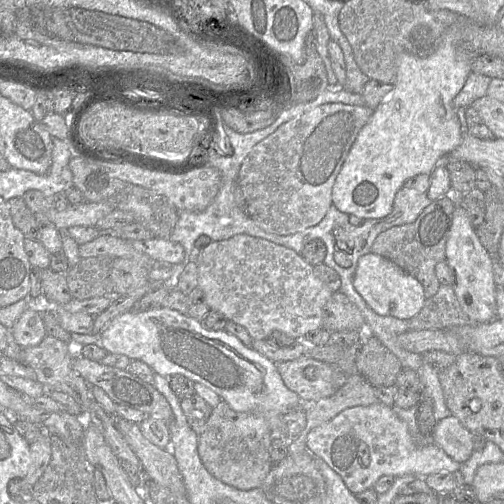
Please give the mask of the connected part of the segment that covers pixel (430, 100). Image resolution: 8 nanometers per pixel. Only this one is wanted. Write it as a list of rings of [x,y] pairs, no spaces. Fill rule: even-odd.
[[[461,22],[451,25],[440,38],[437,49],[428,57],[400,53],[395,59],[395,85],[385,101],[373,110],[367,123],[360,129],[337,175],[332,188],[332,205],[340,212],[364,219],[378,219],[389,215],[398,190],[405,181],[418,174],[428,174],[447,159],[449,153],[462,142],[461,125],[454,106],[454,98],[471,73],[471,62],[476,55],[466,50],[461,41]]]

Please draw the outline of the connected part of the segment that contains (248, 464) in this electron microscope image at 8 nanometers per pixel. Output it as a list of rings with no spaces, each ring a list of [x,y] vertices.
[[[225,401],[213,408],[205,430],[199,435],[198,453],[207,471],[221,482],[240,490],[261,488],[274,463],[270,456],[273,431],[267,418],[259,413],[236,412]]]

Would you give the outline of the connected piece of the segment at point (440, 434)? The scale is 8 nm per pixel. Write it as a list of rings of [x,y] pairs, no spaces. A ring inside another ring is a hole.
[[[453,415],[436,423],[433,442],[454,461],[461,464],[469,459],[474,450],[473,433]]]

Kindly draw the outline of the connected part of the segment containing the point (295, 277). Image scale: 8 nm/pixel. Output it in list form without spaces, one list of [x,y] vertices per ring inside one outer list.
[[[238,234],[227,240],[211,242],[197,255],[198,288],[204,293],[210,310],[243,326],[253,340],[267,340],[273,331],[294,339],[303,339],[310,331],[322,327],[323,311],[333,292],[314,273],[297,252],[270,241]]]

